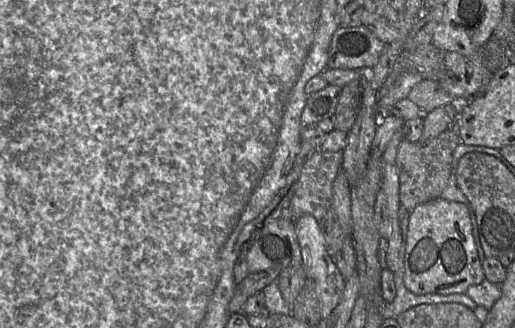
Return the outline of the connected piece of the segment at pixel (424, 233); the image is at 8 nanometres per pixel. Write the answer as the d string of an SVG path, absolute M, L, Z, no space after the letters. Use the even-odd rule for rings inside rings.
M438 197L416 206L409 215L404 251L404 283L409 291L418 295L465 293L469 286L480 284L485 279L465 204Z

